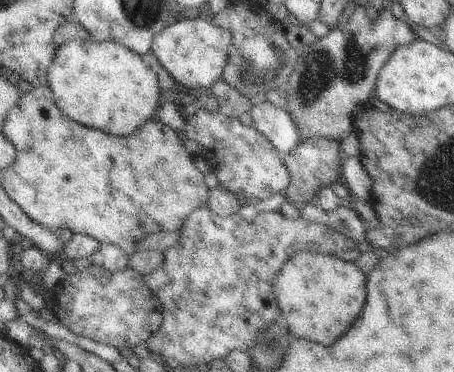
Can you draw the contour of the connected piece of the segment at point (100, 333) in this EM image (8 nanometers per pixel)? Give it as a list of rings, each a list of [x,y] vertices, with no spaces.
[[[91,265],[68,275],[64,282],[57,284],[51,291],[55,300],[49,308],[58,322],[76,335],[118,350],[144,344],[162,322],[160,301],[147,289],[143,276],[130,266],[118,272],[110,272]]]

